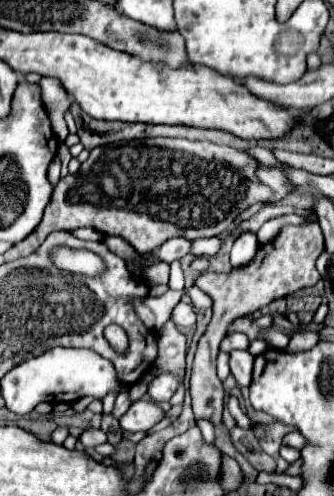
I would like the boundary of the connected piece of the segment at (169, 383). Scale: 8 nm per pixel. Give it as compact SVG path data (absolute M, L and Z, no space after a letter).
M160 374L156 376L150 386L148 386L148 394L154 402L166 402L172 398L172 394L176 392L178 388L178 378L174 374Z

